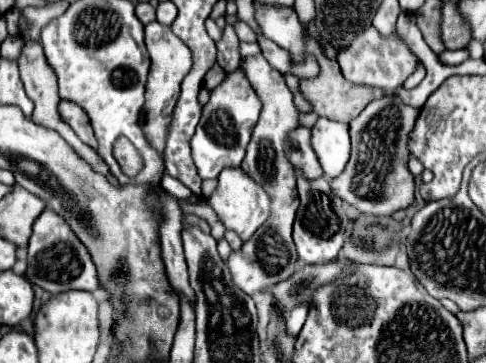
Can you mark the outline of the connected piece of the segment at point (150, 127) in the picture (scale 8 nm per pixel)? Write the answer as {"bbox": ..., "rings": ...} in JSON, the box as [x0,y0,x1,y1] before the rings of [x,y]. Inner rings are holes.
{"bbox":[143,21,191,153],"rings":[[[159,21],[145,25],[145,45],[151,57],[151,71],[147,79],[147,93],[145,93],[145,125],[143,131],[147,139],[151,139],[153,147],[163,153],[163,135],[167,135],[167,119],[171,119],[171,111],[179,97],[179,87],[183,77],[191,71],[191,51],[189,47],[171,31],[169,25]]]}

